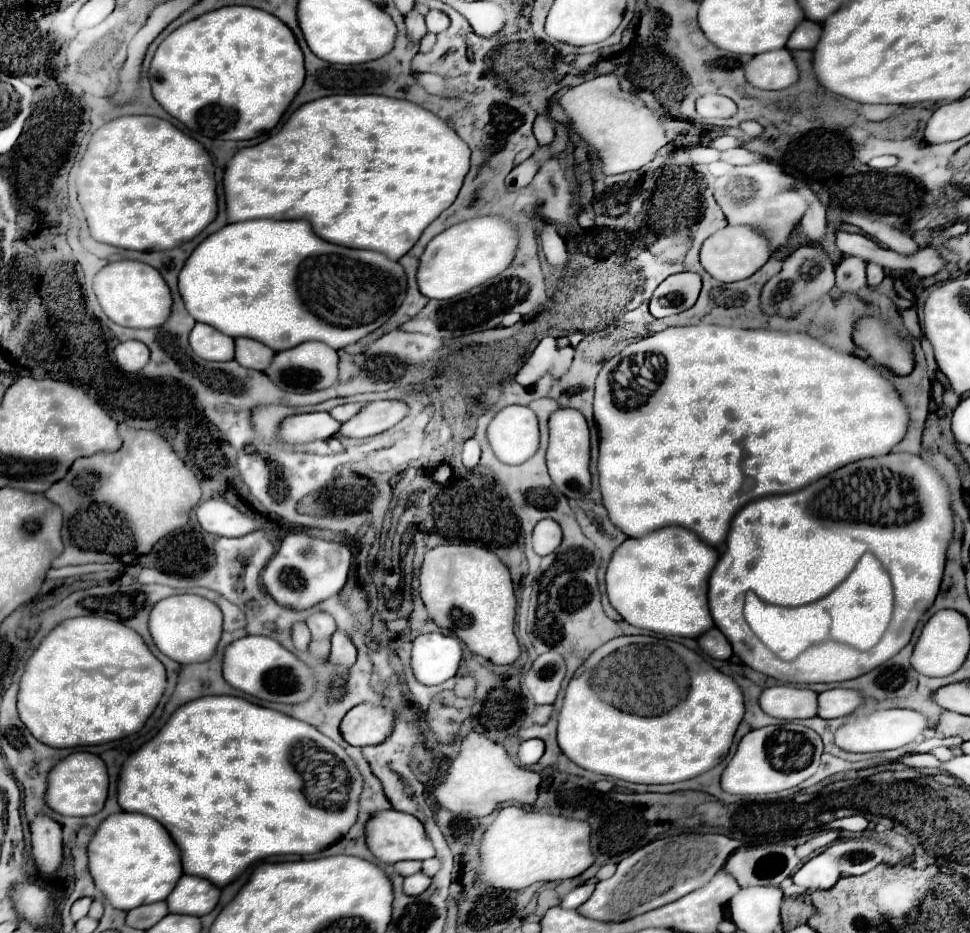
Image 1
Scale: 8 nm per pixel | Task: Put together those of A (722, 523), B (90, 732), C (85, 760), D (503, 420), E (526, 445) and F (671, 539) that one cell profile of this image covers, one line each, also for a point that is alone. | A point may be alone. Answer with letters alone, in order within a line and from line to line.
A
B
C
D E
F

